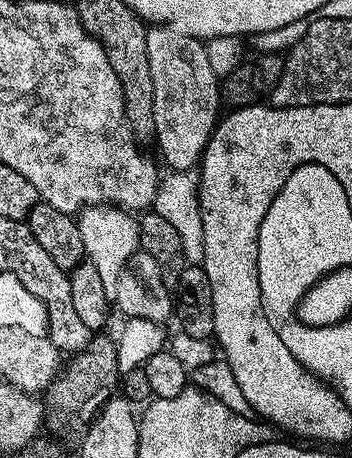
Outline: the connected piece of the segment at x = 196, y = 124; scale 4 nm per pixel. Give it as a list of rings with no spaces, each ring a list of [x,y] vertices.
[[[150,27],[145,33],[145,59],[149,62],[157,156],[165,159],[170,169],[193,168],[214,131],[213,116],[218,115],[213,89],[215,78],[207,68],[201,40],[175,30]]]

